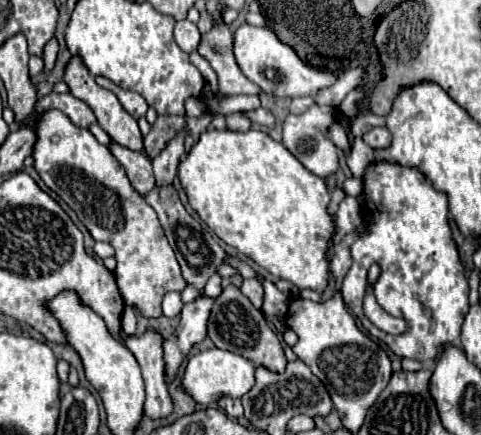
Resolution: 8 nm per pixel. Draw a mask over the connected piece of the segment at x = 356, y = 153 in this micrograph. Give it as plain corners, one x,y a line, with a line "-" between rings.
354,140
350,142
350,150
346,154
346,164
350,168
350,172
356,176
356,178
362,178
364,174
364,168
366,164
370,164
374,158
372,158
372,148
368,144
364,144
362,140

